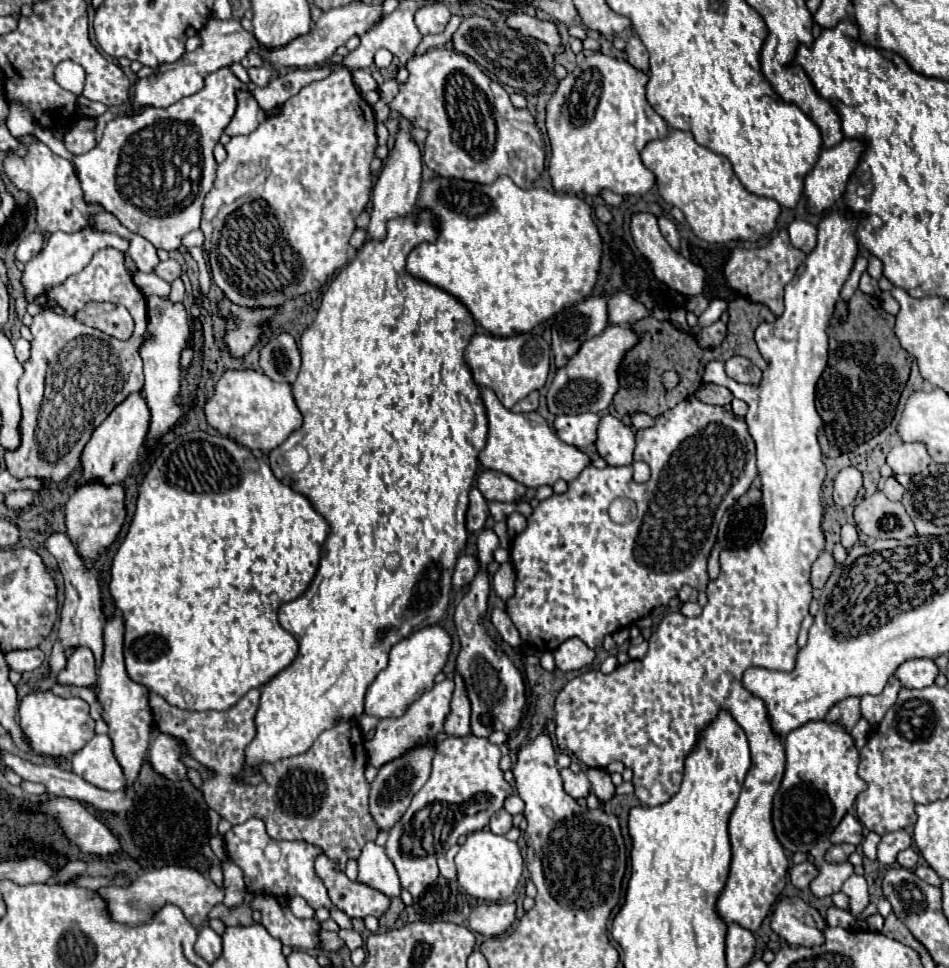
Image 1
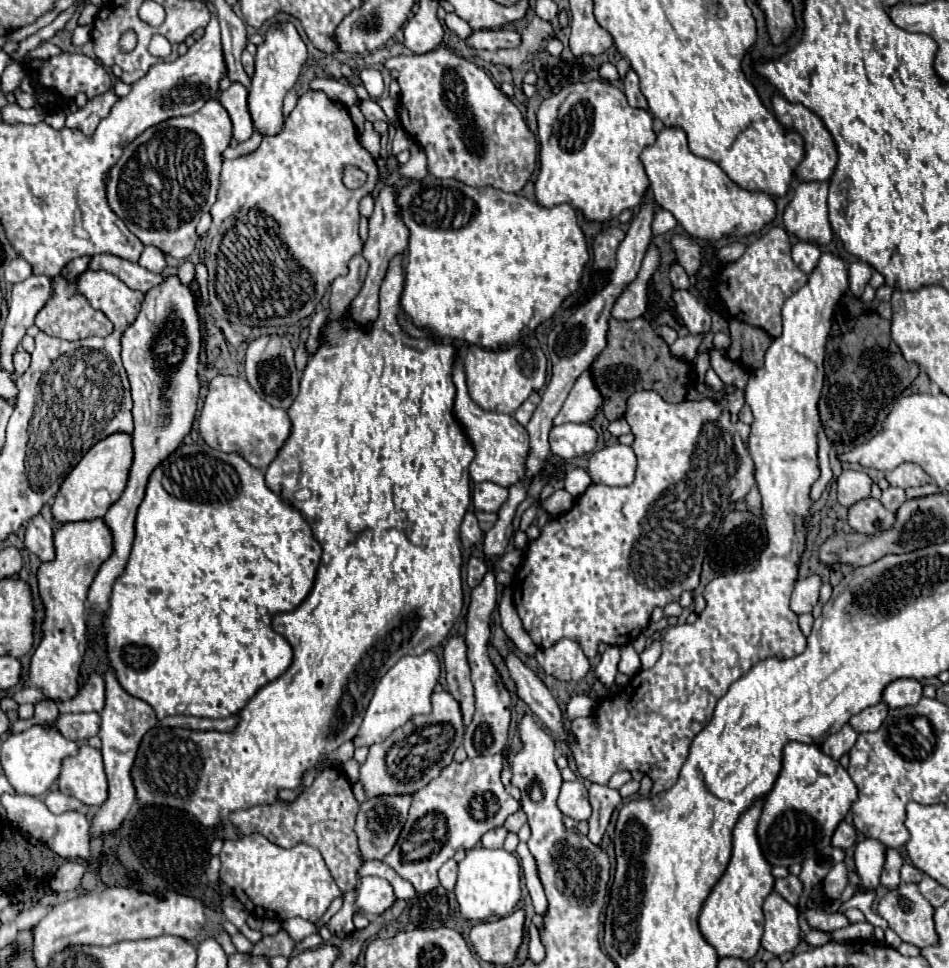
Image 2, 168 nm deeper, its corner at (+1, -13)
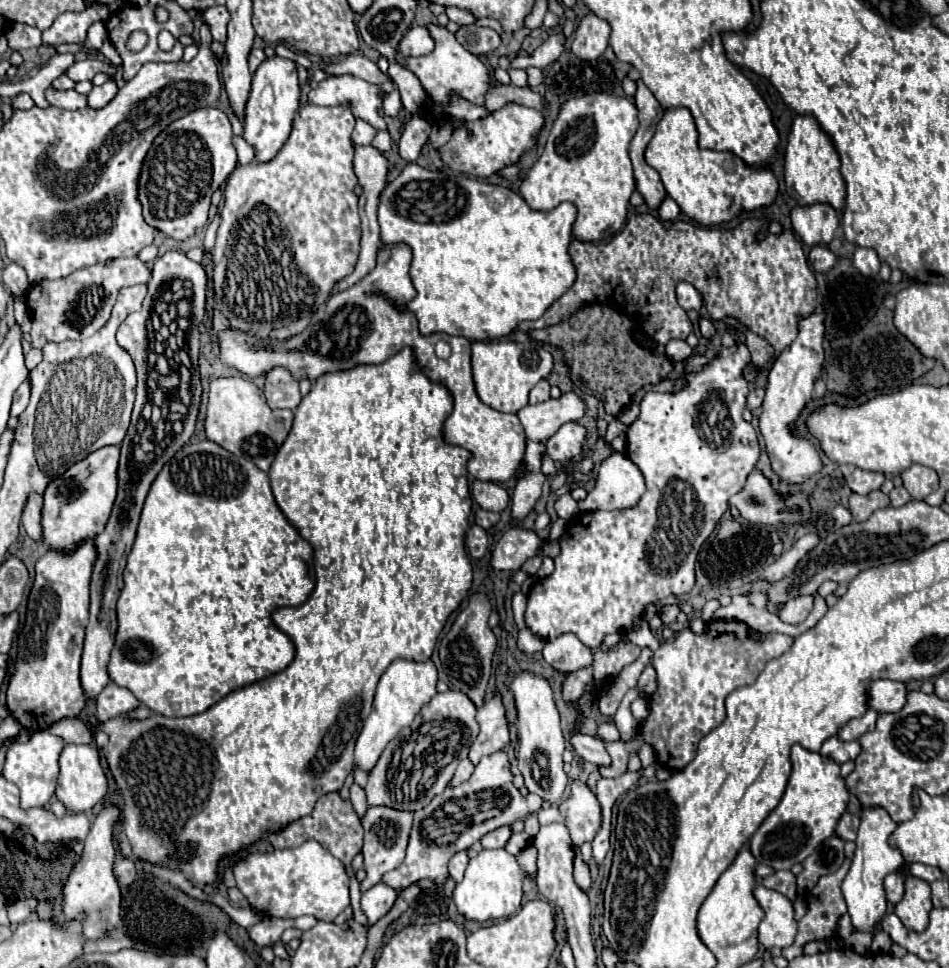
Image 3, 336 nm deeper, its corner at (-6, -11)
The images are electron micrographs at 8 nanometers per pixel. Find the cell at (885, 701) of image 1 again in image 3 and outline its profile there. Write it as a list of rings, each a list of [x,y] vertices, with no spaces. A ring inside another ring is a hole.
[[[869,708],[861,718],[849,720],[849,722],[841,728],[841,732],[839,732],[837,736],[839,736],[841,740],[859,740],[865,732],[871,732],[871,730],[873,730],[873,724],[875,724],[877,716],[879,716],[879,712],[873,710],[873,708]]]

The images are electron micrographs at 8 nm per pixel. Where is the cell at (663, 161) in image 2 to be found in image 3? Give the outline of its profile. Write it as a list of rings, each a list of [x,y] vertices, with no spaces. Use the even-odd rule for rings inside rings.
[[[687,108],[663,114],[645,150],[645,160],[659,172],[667,194],[677,202],[681,212],[701,226],[731,222],[741,212],[767,208],[777,198],[777,180],[769,168],[749,168],[731,152],[701,150],[697,146],[697,128]]]

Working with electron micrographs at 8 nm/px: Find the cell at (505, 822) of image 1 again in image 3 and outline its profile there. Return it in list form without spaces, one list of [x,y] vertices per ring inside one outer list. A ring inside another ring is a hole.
[[[501,826],[501,828],[485,834],[481,838],[481,846],[483,848],[505,848],[509,836],[511,836],[511,828],[509,826]]]

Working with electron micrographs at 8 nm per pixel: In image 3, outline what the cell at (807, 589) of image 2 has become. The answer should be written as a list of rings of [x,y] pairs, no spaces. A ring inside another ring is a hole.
[[[803,594],[803,596],[791,598],[785,604],[785,608],[779,612],[779,618],[787,624],[801,624],[811,612],[813,600],[815,600],[815,594]]]

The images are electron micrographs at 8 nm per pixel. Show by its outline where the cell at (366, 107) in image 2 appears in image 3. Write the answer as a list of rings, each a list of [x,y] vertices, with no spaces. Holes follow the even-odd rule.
[[[331,76],[309,92],[309,102],[317,106],[349,106],[355,118],[367,120],[375,128],[385,128],[385,120],[379,114],[381,98],[379,92],[391,92],[393,84],[387,80],[383,86],[369,84],[357,76]]]

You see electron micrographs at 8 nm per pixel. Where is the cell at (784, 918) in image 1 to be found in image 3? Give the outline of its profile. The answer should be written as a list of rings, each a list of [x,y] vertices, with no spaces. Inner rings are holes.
[[[761,884],[755,888],[755,898],[765,910],[765,918],[759,924],[759,942],[765,948],[791,946],[797,936],[797,920],[791,900]]]

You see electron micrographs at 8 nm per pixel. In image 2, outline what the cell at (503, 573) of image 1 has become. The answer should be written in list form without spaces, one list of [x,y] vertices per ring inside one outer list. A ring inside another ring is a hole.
[[[504,590],[502,602],[500,602],[500,620],[502,620],[502,630],[518,646],[518,650],[522,650],[528,656],[534,656],[536,644],[526,634],[526,630],[522,630],[522,622],[518,618],[518,612],[514,608],[514,602],[512,602],[512,596],[508,590]]]

